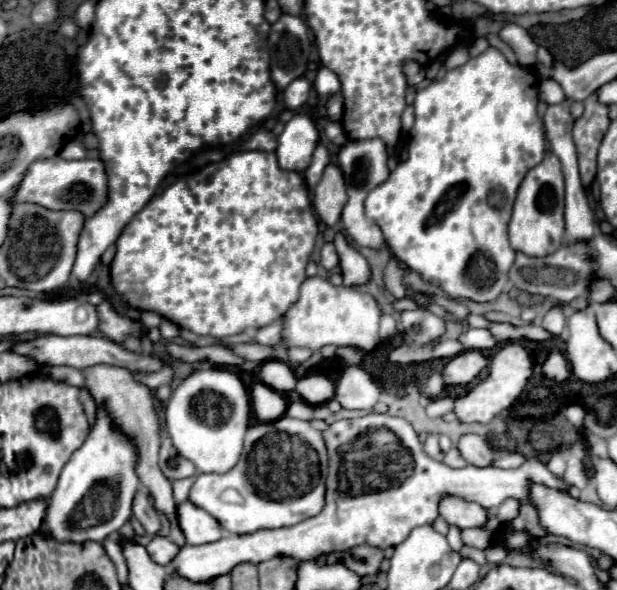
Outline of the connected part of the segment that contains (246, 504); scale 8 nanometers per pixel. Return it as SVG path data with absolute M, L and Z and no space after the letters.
M282 415L276 421L256 423L248 429L240 461L228 473L202 473L190 489L190 501L208 511L228 533L248 535L262 529L280 529L296 525L308 517L318 515L326 505L326 479L328 479L328 449L322 431L314 429L308 421Z

